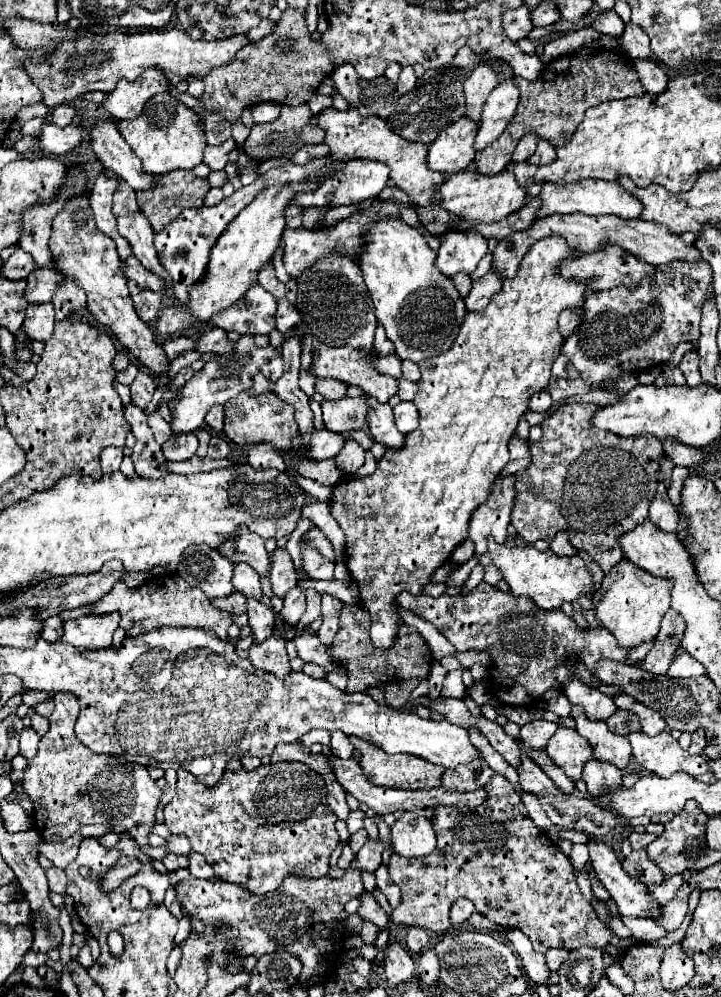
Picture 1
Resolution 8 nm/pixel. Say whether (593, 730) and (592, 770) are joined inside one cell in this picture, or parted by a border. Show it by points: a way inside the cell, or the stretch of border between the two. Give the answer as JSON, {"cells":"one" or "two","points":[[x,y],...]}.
{"cells":"two","points":[[593,758],[600,759],[601,761],[610,761],[611,763],[614,763],[617,767],[620,767],[622,770],[625,771]]}

